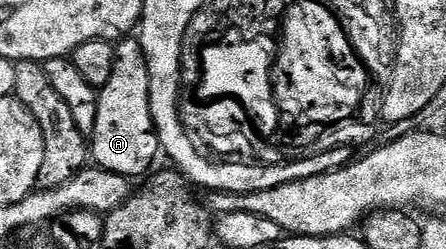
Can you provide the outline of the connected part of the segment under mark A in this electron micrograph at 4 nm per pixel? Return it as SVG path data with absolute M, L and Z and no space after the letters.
M134 35L117 42L114 54L116 63L112 63L112 76L108 78L108 83L104 83L104 87L98 90L96 127L92 134L92 161L97 168L107 169L116 175L131 179L142 176L145 178L151 172L150 164L160 157L158 132L152 123L152 107L148 95L148 59L142 50L141 40Z

